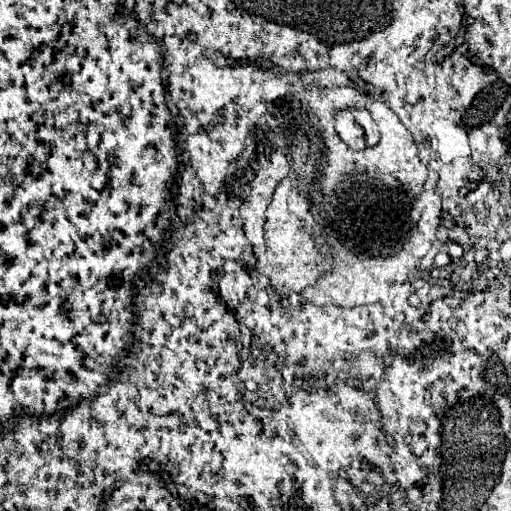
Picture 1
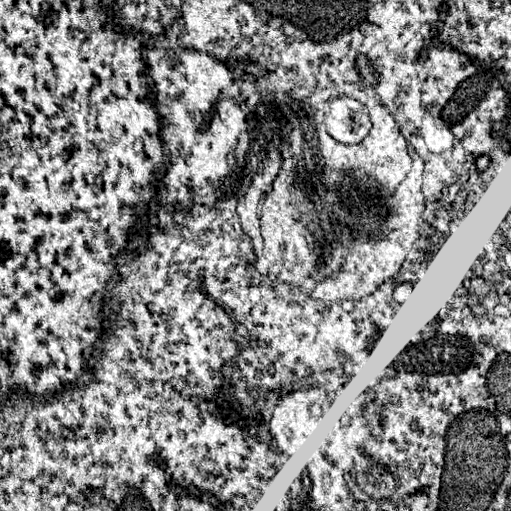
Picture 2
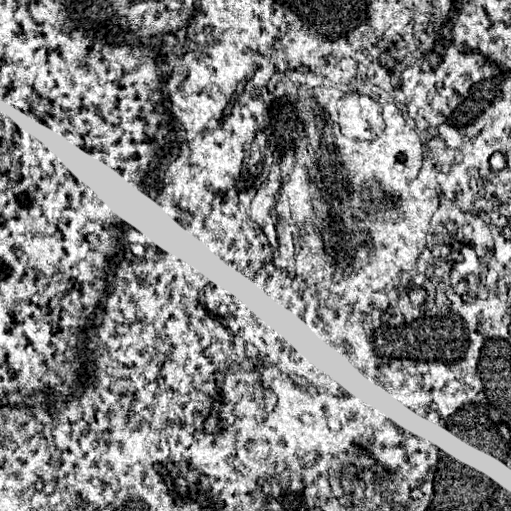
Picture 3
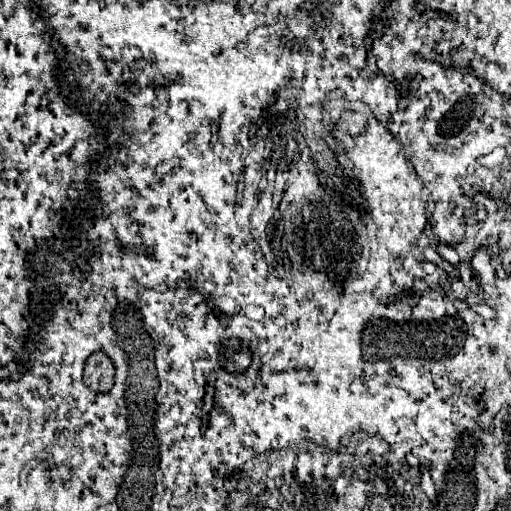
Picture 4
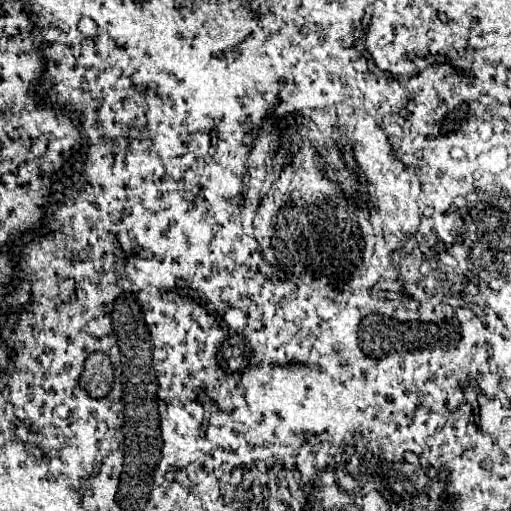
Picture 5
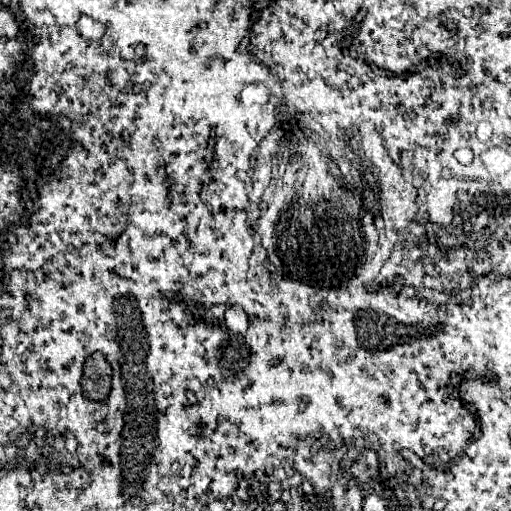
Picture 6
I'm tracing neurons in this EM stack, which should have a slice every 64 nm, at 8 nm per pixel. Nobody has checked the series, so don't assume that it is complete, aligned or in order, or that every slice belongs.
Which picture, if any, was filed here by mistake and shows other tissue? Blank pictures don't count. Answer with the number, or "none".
none

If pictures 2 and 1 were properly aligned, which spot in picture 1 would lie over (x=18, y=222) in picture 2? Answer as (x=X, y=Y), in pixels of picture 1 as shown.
(x=26, y=228)

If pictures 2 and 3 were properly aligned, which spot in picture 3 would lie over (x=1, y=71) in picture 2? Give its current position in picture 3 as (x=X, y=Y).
(x=15, y=80)

